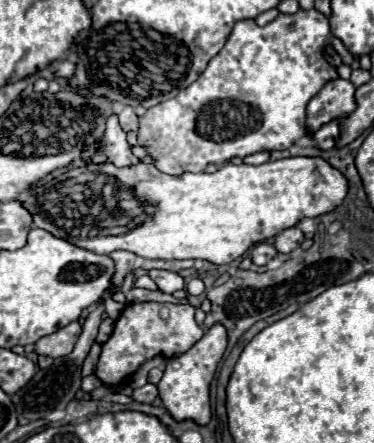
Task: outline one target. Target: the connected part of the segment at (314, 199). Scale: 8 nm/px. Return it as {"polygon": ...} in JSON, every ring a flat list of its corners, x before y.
{"polygon":[[288,157,288,159,280,159,280,161,266,161,262,165,246,165,246,163,232,165,232,163,228,163,222,169,218,169,216,173,182,173,178,177,166,175,166,173,158,171,154,165,146,165,146,163,138,163,138,165,130,165,130,167,116,167,112,163,106,163,106,165,94,167,94,173,84,169,84,167,76,167,76,169,64,171,62,175,58,175,56,179,52,179,48,183,34,185,32,189,28,189,28,193,22,193,20,201,34,215,34,225,36,227,46,229,48,233,52,233,60,239,66,239,66,241,82,247,82,249,94,251,94,253,108,255,110,251,124,249,124,251,132,251,132,253,136,253,140,257,146,257,146,259,204,259,204,261,210,261,214,265,228,265,234,259,242,257,252,245,276,237,278,233,282,233,288,227,296,227,302,219,320,217,324,213,334,211,338,205,342,205,346,195,348,195,348,179,336,167,332,167,326,159,322,159,322,157]]}

